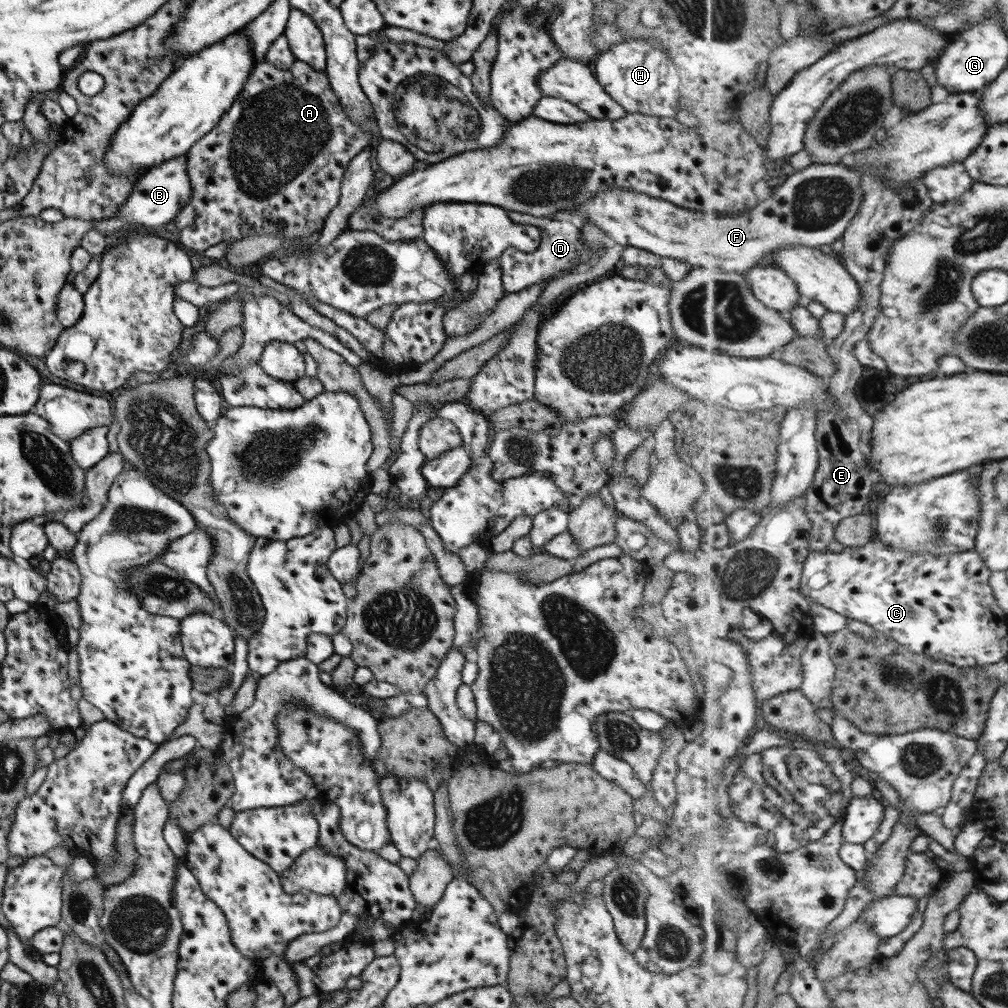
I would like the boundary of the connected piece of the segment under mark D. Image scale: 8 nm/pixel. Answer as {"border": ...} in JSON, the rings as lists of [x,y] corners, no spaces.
{"border":[[[508,211],[506,215],[513,224],[531,225],[537,228],[540,232],[540,243],[535,250],[527,253],[508,246],[498,256],[501,269],[500,281],[505,294],[519,293],[537,283],[543,283],[546,286],[551,279],[570,273],[573,269],[578,272],[581,268],[589,267],[592,250],[582,244],[579,231],[573,224],[553,217],[537,218],[515,211]]]}

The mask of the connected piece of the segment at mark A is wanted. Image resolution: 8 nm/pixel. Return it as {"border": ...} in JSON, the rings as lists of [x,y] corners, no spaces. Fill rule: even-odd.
{"border":[[[295,59],[289,68],[275,68],[266,60],[255,63],[247,82],[243,84],[243,89],[231,103],[228,111],[218,120],[215,128],[204,134],[191,148],[185,153],[186,167],[189,182],[192,188],[190,205],[194,210],[193,222],[182,228],[175,234],[175,238],[188,249],[201,254],[206,248],[219,244],[222,240],[238,241],[248,236],[257,236],[258,234],[276,234],[281,240],[301,240],[308,234],[313,234],[319,230],[324,223],[324,218],[329,211],[338,203],[340,195],[340,182],[347,163],[360,151],[369,147],[371,135],[359,125],[352,123],[344,108],[341,106],[337,94],[329,86],[328,76],[323,70],[314,69],[306,62]]]}

